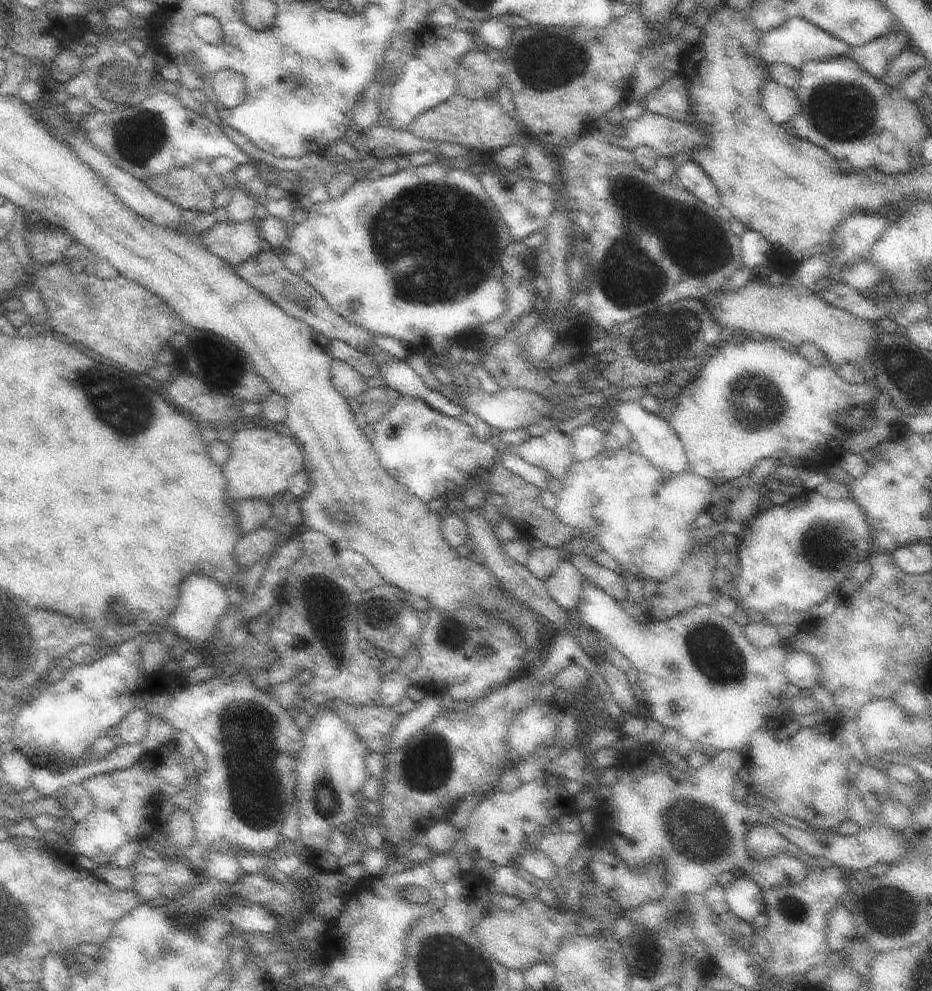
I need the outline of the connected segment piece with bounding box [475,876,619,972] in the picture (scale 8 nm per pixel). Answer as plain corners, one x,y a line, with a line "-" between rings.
593,876
589,878
591,880
581,884
575,896
561,894
555,902
557,904
555,908
543,906
543,902
537,898
537,900
525,900
519,908
511,912
499,906
487,910
487,914
475,928
477,940
507,970
525,972
529,966
537,962
551,962
551,958
559,950
559,942
563,936
569,934
599,936
601,932
611,932
611,924
619,916
617,908
619,904
603,890
603,886

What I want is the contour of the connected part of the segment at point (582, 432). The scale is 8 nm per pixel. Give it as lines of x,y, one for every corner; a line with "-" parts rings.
595,424
581,426
573,436
573,446
571,446
573,462
589,462
591,458
599,456
605,450
605,438
607,434
599,430

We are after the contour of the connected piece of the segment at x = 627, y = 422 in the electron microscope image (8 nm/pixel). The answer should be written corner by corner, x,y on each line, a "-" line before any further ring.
611,402
609,406
613,410
605,412
605,414
609,414
611,418
615,418
617,422
621,422
629,430
631,438
639,444
637,452
641,452
651,462
651,466
659,468
665,474
681,474
681,472
689,470
689,460
687,460
687,454
683,450
683,444
677,438
677,434
671,428
669,422
661,420
657,414
649,414
647,410
643,410
639,402
619,402
619,404

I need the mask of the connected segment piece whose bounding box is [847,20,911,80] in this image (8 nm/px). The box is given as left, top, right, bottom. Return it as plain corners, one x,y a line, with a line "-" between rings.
899,20
891,22
891,30
885,36
879,36
877,40
861,46
861,48
849,48
847,58
855,60
861,68
871,72
875,78
883,80
889,64
907,48
911,46
905,28

